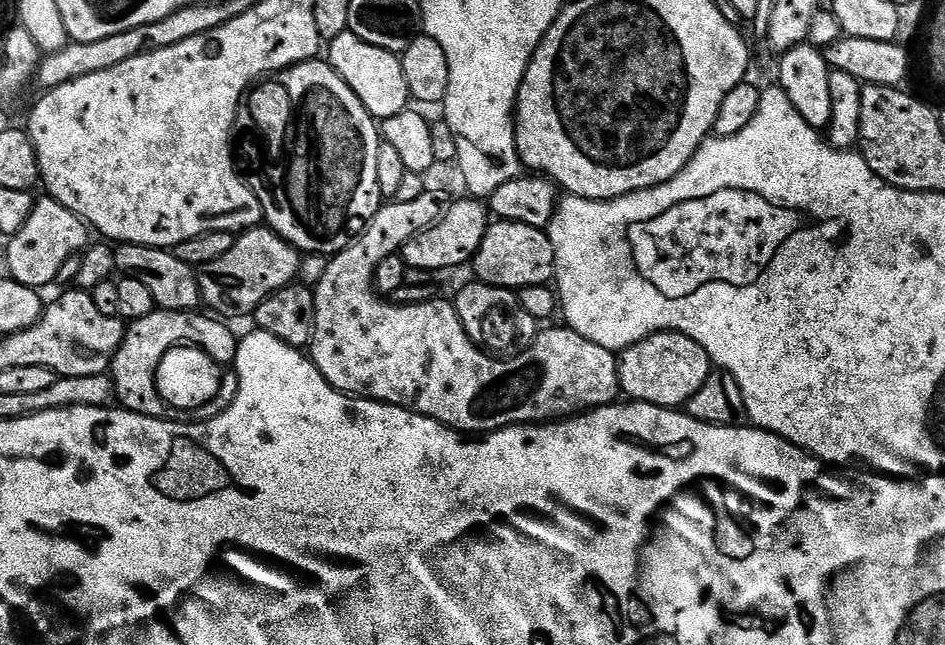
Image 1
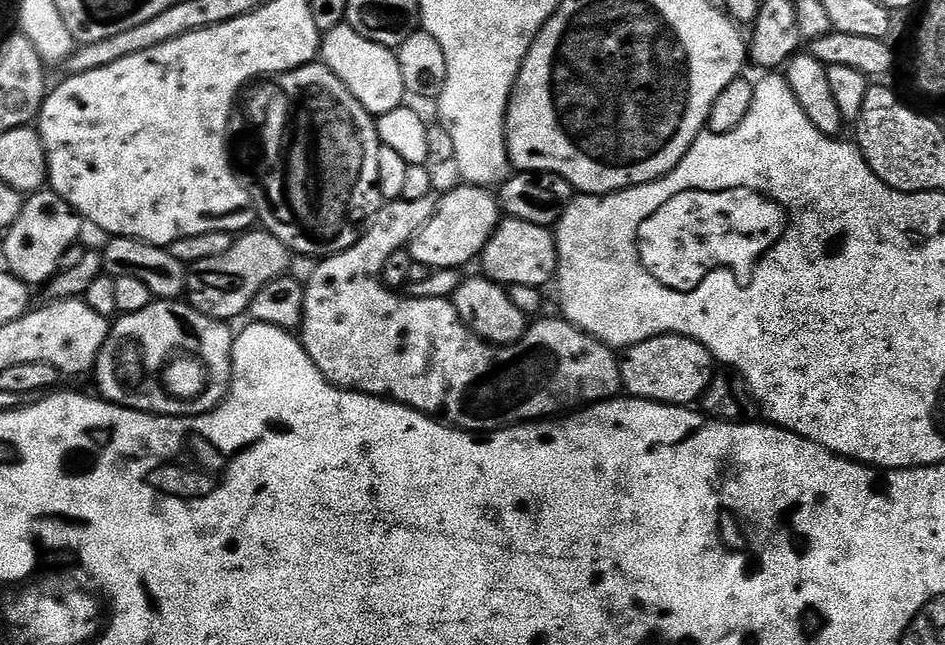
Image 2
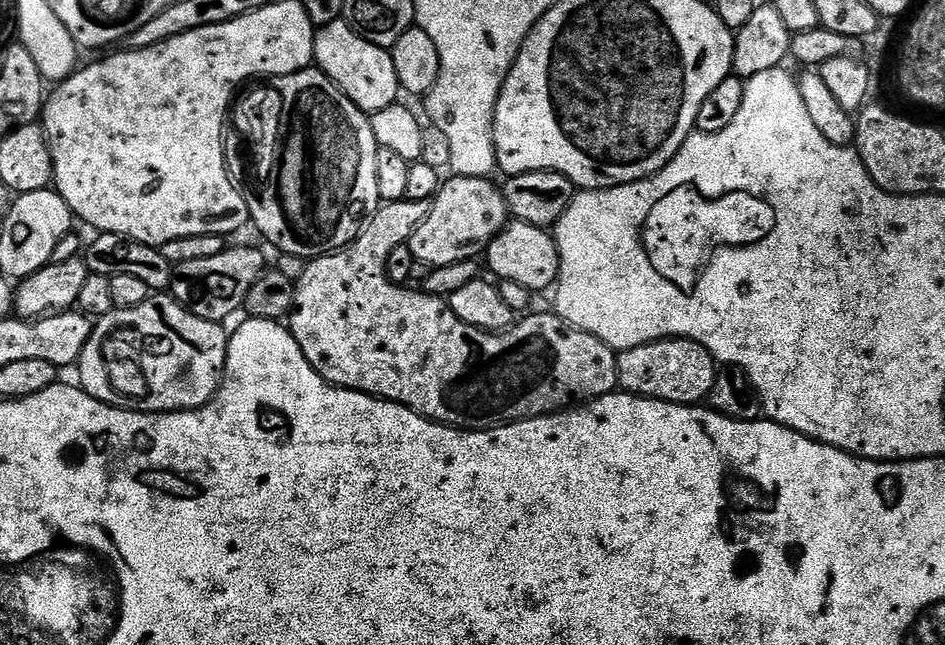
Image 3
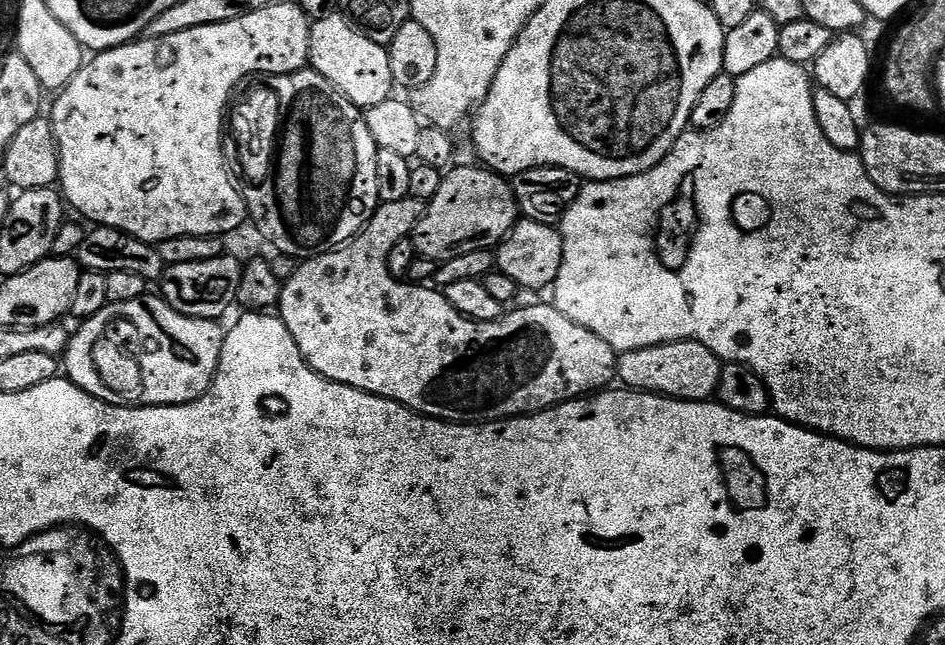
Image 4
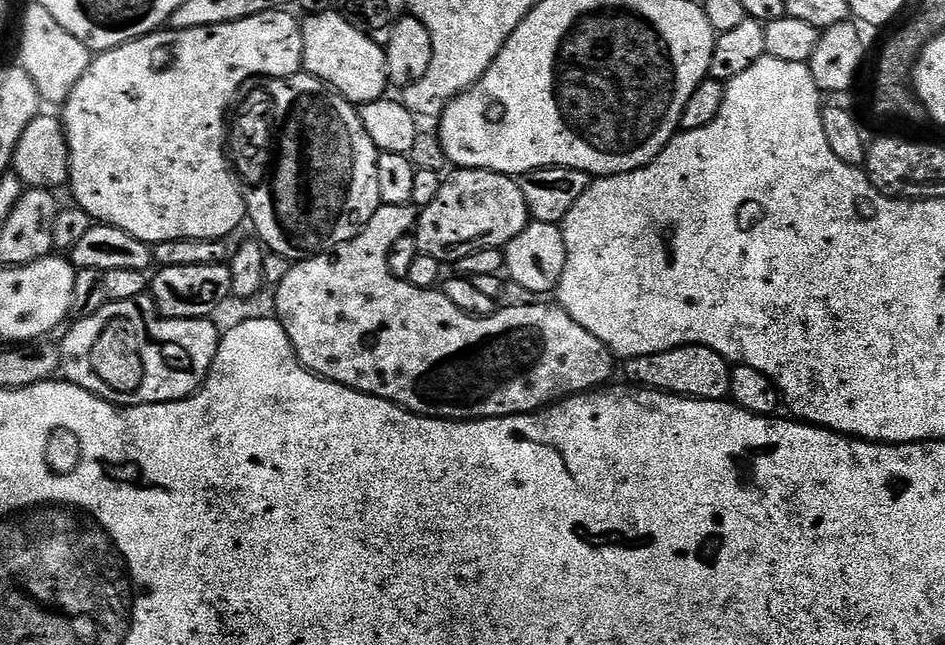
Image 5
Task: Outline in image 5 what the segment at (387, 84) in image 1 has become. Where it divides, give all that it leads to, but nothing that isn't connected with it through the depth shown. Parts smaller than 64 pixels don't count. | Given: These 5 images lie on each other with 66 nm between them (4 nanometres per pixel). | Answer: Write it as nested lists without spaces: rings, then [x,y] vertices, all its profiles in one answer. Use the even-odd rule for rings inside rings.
[[[336,10],[313,12],[303,17],[302,31],[304,33],[302,68],[307,75],[315,76],[332,91],[340,93],[345,100],[357,106],[385,99],[387,92],[384,91],[389,91],[390,88],[386,51],[366,34],[362,34],[362,30],[355,28],[347,16]]]

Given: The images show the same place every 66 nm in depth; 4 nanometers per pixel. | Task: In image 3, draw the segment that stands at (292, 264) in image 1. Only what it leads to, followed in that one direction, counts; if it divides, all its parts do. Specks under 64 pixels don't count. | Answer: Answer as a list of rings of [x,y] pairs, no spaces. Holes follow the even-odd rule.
[[[225,247],[214,258],[198,258],[194,262],[175,265],[170,295],[190,314],[221,322],[227,315],[244,307],[250,286],[266,271],[264,256],[256,248]]]

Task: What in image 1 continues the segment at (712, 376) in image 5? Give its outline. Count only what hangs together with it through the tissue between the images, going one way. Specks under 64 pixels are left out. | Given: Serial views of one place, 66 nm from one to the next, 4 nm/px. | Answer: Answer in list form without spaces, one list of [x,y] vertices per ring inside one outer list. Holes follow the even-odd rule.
[[[655,332],[653,336],[647,336],[642,342],[632,344],[619,353],[616,365],[621,393],[629,401],[674,409],[687,405],[688,400],[694,398],[698,390],[702,390],[702,382],[706,382],[708,375],[714,371],[713,362],[706,350],[702,350],[702,346],[694,338],[681,332]]]

